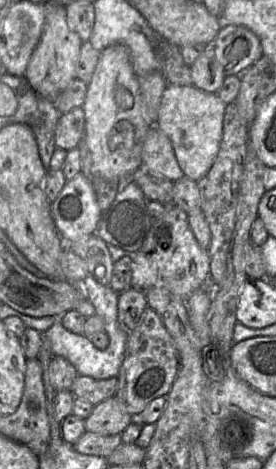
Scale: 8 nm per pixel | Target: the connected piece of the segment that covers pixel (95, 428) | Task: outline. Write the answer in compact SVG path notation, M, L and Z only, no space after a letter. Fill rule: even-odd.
M115 396L95 405L84 420L86 432L101 435L121 434L133 421L134 418Z

